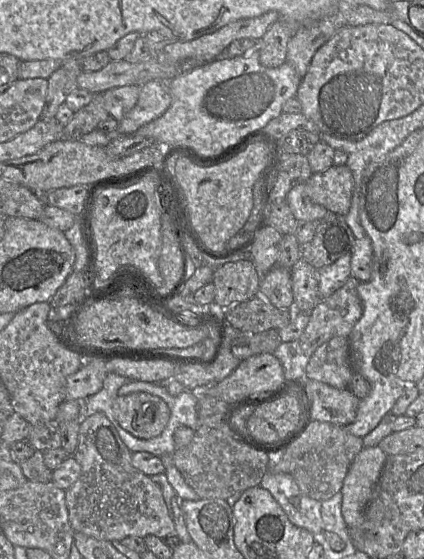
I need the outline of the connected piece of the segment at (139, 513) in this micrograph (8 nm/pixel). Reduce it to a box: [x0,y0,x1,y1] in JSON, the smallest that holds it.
[65,412,175,542]

